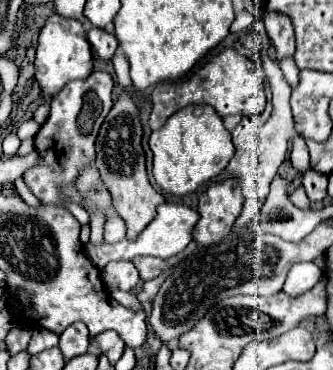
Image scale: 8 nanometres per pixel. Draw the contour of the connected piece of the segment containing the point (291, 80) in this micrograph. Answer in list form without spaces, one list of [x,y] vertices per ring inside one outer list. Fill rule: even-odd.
[[[278,58],[276,62],[278,62],[278,66],[280,66],[282,74],[284,74],[284,80],[290,84],[290,88],[296,88],[296,82],[300,80],[300,78],[298,78],[300,70],[298,70],[294,58]]]

